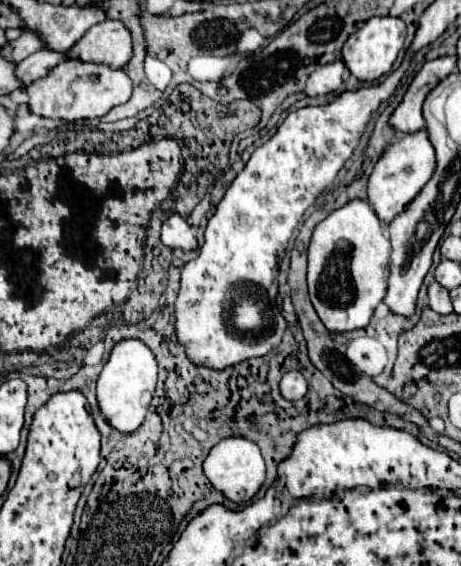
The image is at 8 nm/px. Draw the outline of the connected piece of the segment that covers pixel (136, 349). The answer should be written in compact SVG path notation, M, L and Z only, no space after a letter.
M122 339L114 343L110 359L98 377L98 403L112 427L124 433L132 433L142 425L148 413L148 405L154 397L156 375L158 375L156 357L144 341Z

